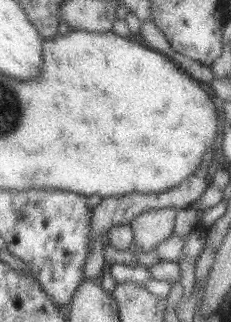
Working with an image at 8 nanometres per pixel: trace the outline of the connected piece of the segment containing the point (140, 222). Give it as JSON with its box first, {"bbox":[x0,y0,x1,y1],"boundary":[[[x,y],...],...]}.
{"bbox":[129,208,177,253],"boundary":[[[161,208],[139,214],[129,222],[132,231],[132,246],[136,251],[149,253],[172,234],[173,222],[177,210]]]}

